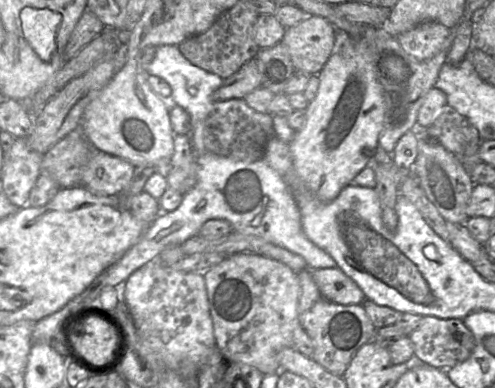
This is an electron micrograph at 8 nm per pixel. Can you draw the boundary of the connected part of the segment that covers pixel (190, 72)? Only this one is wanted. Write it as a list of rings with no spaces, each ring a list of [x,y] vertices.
[[[162,45],[156,48],[155,58],[144,69],[148,75],[161,77],[169,83],[172,89],[171,102],[189,113],[193,131],[194,128],[201,126],[201,122],[205,122],[216,102],[213,98],[214,91],[222,85],[224,80],[216,74],[193,65],[176,45]]]

